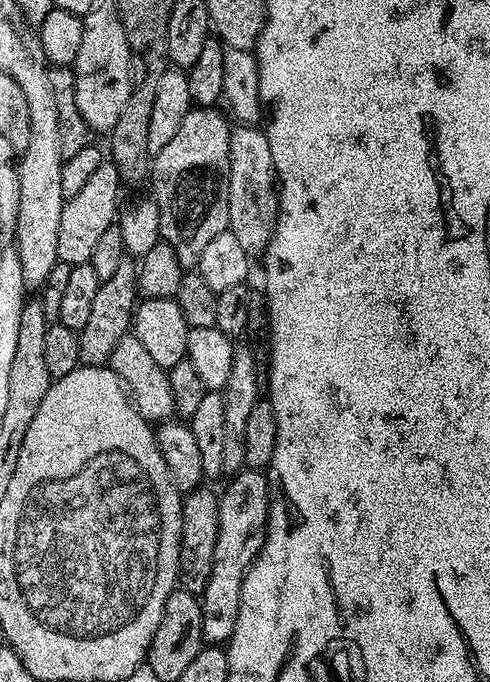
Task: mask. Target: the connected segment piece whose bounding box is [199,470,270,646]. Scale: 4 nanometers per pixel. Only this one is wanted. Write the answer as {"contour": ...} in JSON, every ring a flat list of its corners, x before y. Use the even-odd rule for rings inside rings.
{"contour":[[241,470,231,477,224,492,219,493,218,506,218,540,214,549,214,564,210,571,209,582,205,586,203,595,199,597,202,610,202,630,204,639,209,645,220,646,234,634,234,625,238,623,238,608,242,602,242,582,246,578,248,568,264,549,264,539,268,533,268,477,260,470]]}

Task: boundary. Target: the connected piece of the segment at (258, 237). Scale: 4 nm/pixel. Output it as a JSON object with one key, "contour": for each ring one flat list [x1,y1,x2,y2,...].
{"contour":[[240,124,232,128,228,202,228,226,234,238,238,238,249,258,259,257,276,233,276,222,280,219,280,193,274,158,270,154,267,131,259,127]]}

